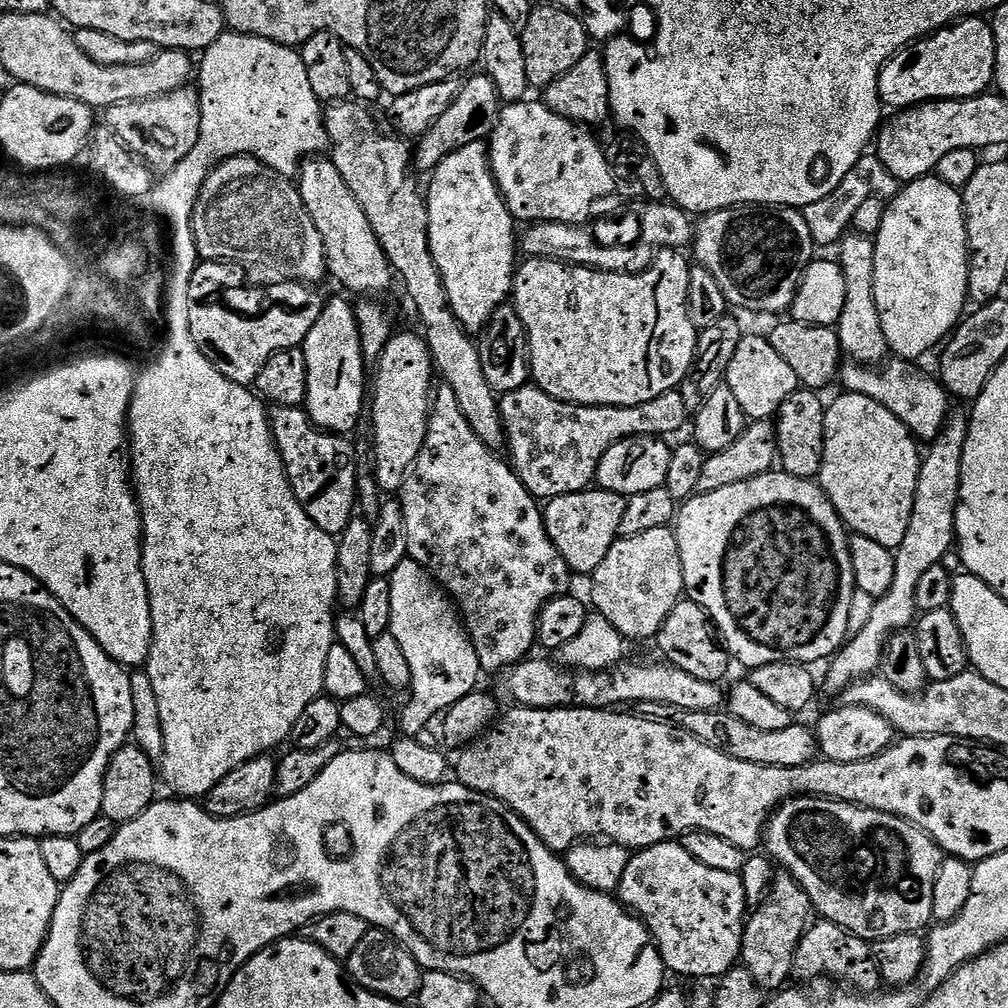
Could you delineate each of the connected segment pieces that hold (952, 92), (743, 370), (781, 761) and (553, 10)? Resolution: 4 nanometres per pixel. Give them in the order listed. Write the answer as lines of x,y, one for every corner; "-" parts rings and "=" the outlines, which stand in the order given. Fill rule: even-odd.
970,16
940,28
923,40
915,40
907,48
897,52
884,63
878,78
878,94
885,109
903,110
926,104
930,100
965,100
985,95
993,87
996,78
996,39
987,19
=
745,334
738,342
738,351
730,362
730,370
726,377
726,386
734,393
738,406
742,406
745,417
749,421
772,420
779,412
782,402
790,398
800,387
798,374
774,350
767,335
752,336
=
727,710
680,712
678,723
681,728
694,734
694,738
706,742
706,746
714,746
714,750
722,750
730,754
730,758
738,758
742,762
793,768
806,766
818,756
816,733
809,725
807,728
804,724
788,722
783,726
761,726
759,723
738,718
=
551,2
533,7
526,26
520,29
522,51
526,57
526,78
533,89
543,90
550,86
566,70
578,66
582,58
590,51
590,37
586,26
574,14
556,8

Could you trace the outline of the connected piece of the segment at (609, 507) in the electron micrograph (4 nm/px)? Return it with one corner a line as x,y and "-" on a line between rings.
599,490
566,494
543,505
544,525
550,534
550,542
558,546
558,554
566,558
568,569
573,574
591,574
602,566
602,558
610,554
610,546
614,546
620,536
622,514
626,514
627,505
625,497

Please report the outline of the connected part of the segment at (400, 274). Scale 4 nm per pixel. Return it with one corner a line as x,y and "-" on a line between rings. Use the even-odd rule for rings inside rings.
332,102
323,109
330,159
338,166
338,174
346,178
346,186
350,186
354,198
358,198
358,206
366,210
366,218
370,218
370,226
378,234
378,242
392,264
393,273
399,283
400,280
404,283
408,300
416,307
439,379
441,376
447,388
454,390
454,398
458,398
458,406
462,406
462,414
466,414
466,422
470,422
474,434
482,438
487,448
503,449
506,441
498,393
486,382
480,345
458,322
430,254
426,196
412,177
413,145
399,134
383,132
379,122
364,108
367,107
360,102

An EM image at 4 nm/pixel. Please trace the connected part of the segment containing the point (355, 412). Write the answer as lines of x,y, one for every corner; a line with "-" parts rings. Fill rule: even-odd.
329,299
322,314
318,314
318,322
314,322
310,334
306,334
302,347
308,371
304,399
308,417
325,432
352,434
360,415
366,412
366,365
358,338
355,307
344,300

